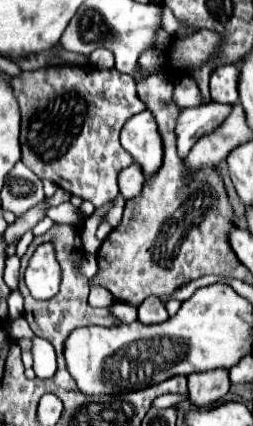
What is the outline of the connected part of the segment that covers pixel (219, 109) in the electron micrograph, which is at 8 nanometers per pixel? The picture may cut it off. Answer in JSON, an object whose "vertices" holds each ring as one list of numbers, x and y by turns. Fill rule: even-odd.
{"vertices":[[210,101,208,105,182,109,176,125,176,137,178,137,178,155,186,159,192,145,214,131,214,127,220,127,220,123,230,115,232,105,222,105]]}

